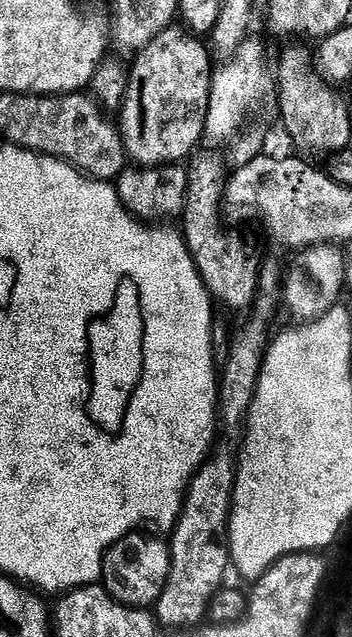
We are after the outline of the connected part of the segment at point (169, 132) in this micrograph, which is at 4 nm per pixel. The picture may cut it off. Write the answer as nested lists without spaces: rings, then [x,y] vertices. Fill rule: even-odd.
[[[173,25],[173,37],[165,37],[161,32],[147,48],[139,52],[133,67],[130,66],[128,91],[119,114],[119,130],[128,158],[142,168],[184,162],[204,140],[206,121],[201,121],[201,113],[197,113],[197,109],[201,109],[201,105],[210,105],[210,93],[205,93],[205,85],[197,85],[197,73],[193,73],[193,81],[185,81],[185,77],[189,77],[185,69],[197,69],[197,57],[185,65],[185,53],[189,53],[189,49],[193,49],[193,53],[204,53],[208,46],[187,29]]]

